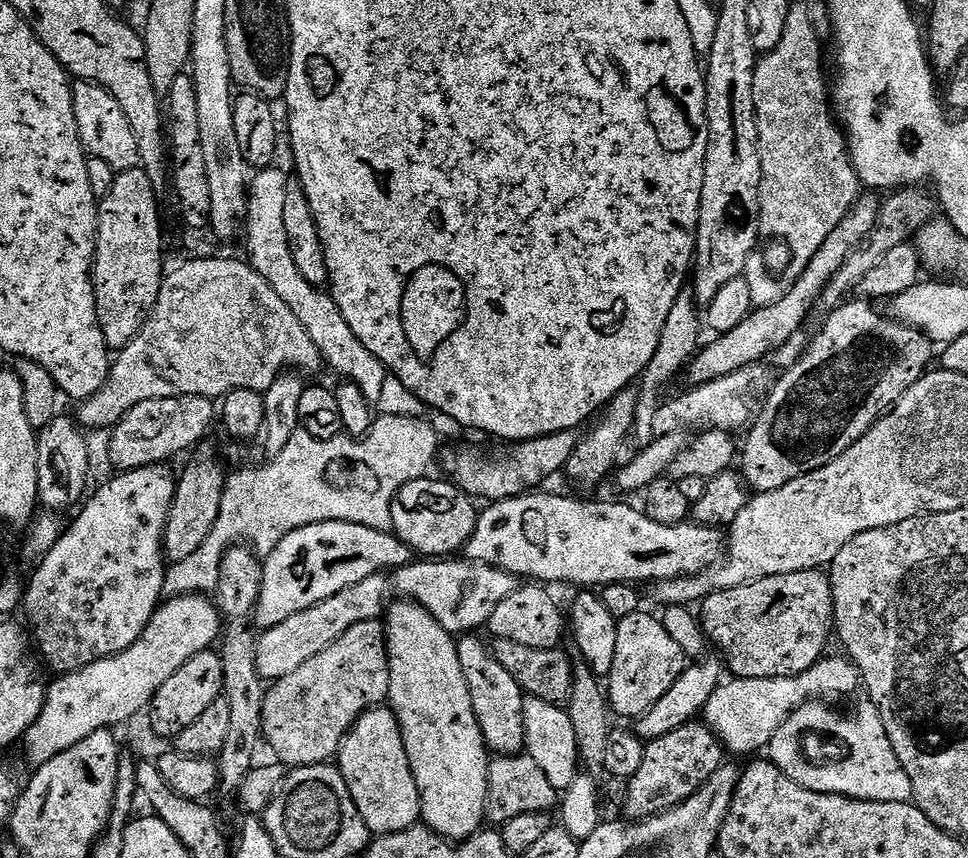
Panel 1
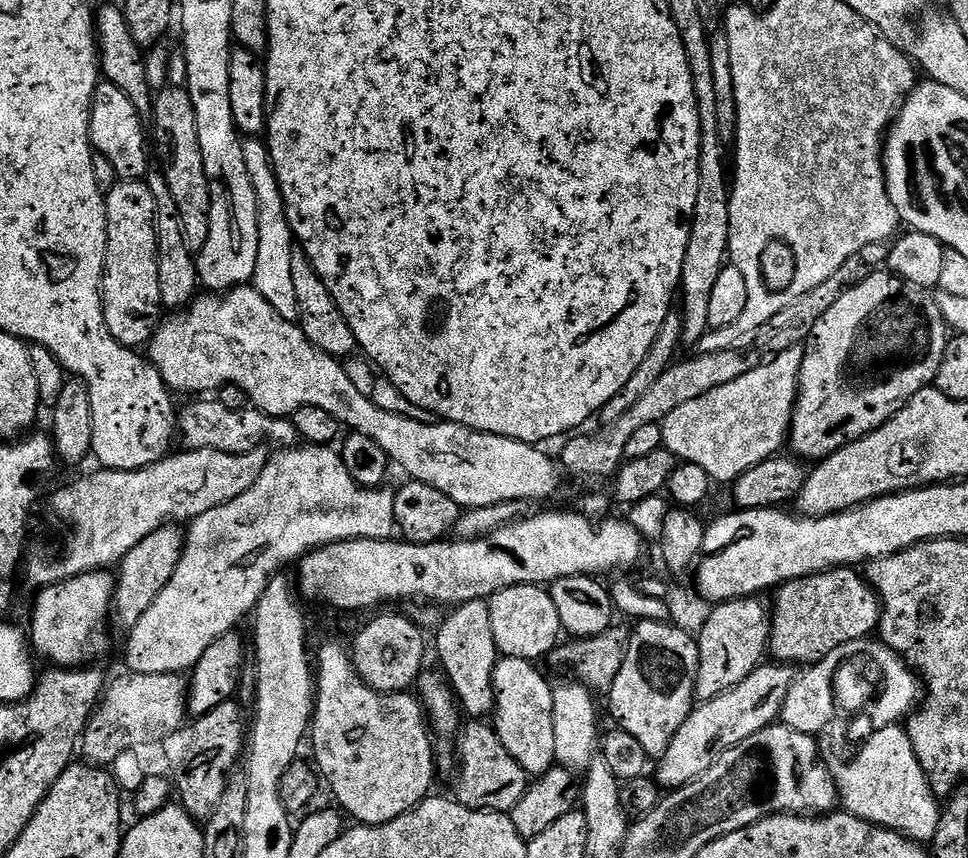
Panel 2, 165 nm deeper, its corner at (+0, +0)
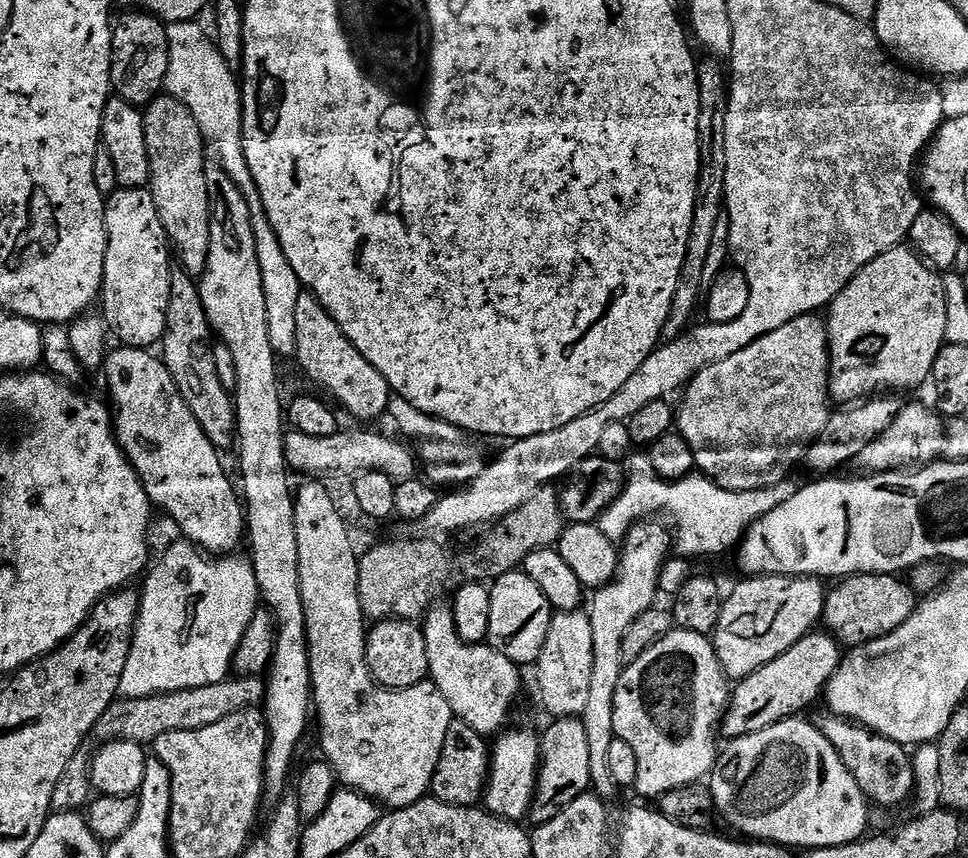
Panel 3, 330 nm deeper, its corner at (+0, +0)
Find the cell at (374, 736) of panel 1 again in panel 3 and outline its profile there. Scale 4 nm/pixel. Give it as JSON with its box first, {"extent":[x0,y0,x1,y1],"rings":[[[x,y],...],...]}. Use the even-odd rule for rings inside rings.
{"extent":[294,478,454,810],"rings":[[[308,478],[304,485],[297,487],[294,492],[296,505],[294,506],[294,534],[298,534],[298,578],[300,579],[300,589],[302,590],[302,610],[306,614],[306,634],[308,635],[308,661],[310,662],[310,674],[312,675],[312,699],[314,705],[314,716],[320,719],[320,748],[323,759],[328,761],[328,765],[336,771],[336,779],[345,788],[359,792],[361,796],[368,796],[377,804],[388,810],[405,808],[414,802],[425,799],[429,795],[434,778],[434,770],[438,766],[438,758],[442,758],[442,745],[446,742],[446,730],[450,730],[454,719],[450,710],[450,702],[442,698],[442,694],[431,682],[415,684],[409,688],[381,688],[372,678],[368,671],[368,659],[364,656],[364,651],[368,645],[366,639],[366,617],[360,605],[360,595],[358,594],[358,570],[360,561],[358,551],[352,545],[352,536],[348,533],[348,528],[344,525],[344,520],[340,517],[340,512],[336,509],[336,504],[332,501],[332,496],[323,488],[321,481],[316,478]]]}

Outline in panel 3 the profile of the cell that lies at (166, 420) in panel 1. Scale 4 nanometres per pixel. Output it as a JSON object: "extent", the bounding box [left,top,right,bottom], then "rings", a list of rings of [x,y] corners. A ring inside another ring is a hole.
{"extent":[284,430,418,482],"rings":[[[337,430],[334,434],[330,434],[330,438],[310,438],[310,434],[302,434],[301,432],[294,432],[289,431],[287,435],[284,437],[284,453],[286,454],[286,458],[288,459],[288,466],[289,469],[293,473],[296,472],[308,472],[304,474],[311,474],[313,477],[316,478],[325,478],[324,476],[336,476],[341,472],[342,475],[348,476],[347,478],[355,477],[357,474],[362,472],[381,472],[382,474],[386,474],[387,476],[392,479],[394,482],[399,482],[402,480],[411,480],[413,477],[417,475],[416,468],[418,469],[418,460],[417,457],[414,455],[413,449],[412,452],[410,449],[407,448],[404,443],[401,442],[399,439],[391,440],[388,436],[383,436],[380,432],[344,432],[344,430]]]}

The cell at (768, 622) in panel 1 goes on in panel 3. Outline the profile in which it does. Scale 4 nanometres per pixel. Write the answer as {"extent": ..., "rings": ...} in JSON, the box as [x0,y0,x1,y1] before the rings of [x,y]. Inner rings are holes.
{"extent":[822,574,918,648],"rings":[[[861,574],[839,581],[837,588],[829,587],[824,598],[822,624],[841,645],[859,648],[872,640],[888,636],[902,622],[912,617],[918,603],[917,595],[896,574]],[[848,644],[848,645],[847,645]]]}

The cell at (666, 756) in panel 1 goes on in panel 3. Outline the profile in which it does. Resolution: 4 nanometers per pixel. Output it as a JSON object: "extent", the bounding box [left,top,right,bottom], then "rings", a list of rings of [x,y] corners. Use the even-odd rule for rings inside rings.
{"extent":[722,630,842,740],"rings":[[[813,630],[804,636],[786,654],[778,654],[774,662],[766,662],[754,674],[743,677],[740,684],[731,689],[728,710],[722,717],[722,732],[728,740],[737,740],[743,736],[754,734],[758,730],[766,730],[766,726],[774,726],[779,720],[796,718],[801,715],[803,708],[808,708],[816,699],[821,699],[822,693],[827,689],[830,678],[838,670],[842,659],[842,648],[835,636],[824,630]]]}

